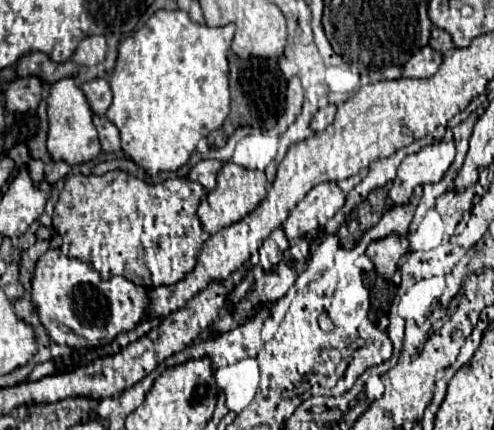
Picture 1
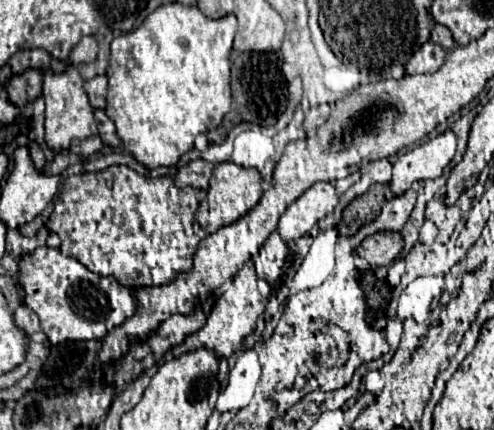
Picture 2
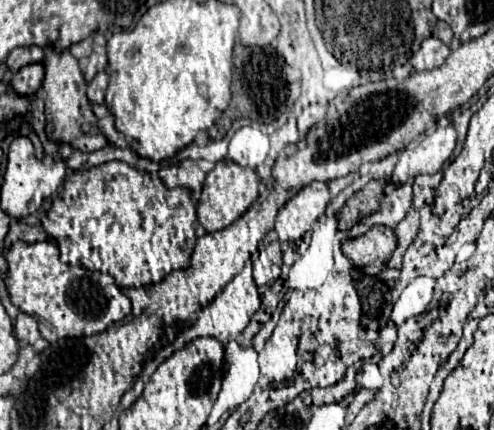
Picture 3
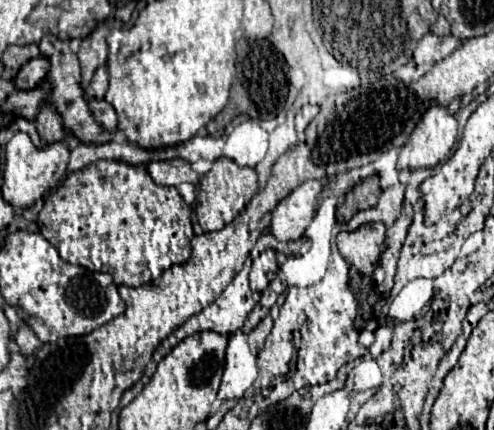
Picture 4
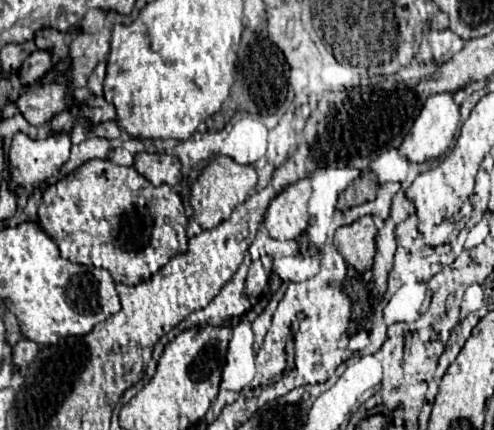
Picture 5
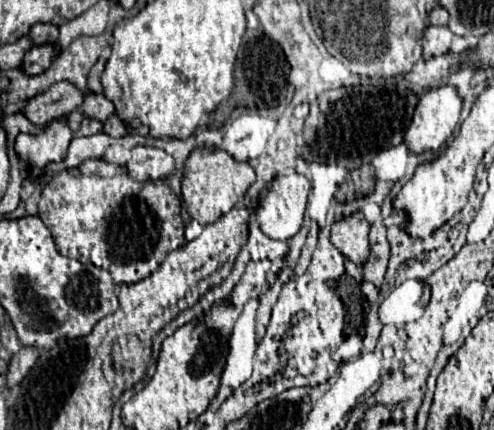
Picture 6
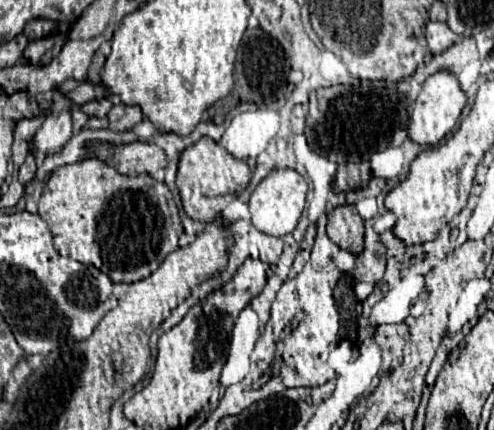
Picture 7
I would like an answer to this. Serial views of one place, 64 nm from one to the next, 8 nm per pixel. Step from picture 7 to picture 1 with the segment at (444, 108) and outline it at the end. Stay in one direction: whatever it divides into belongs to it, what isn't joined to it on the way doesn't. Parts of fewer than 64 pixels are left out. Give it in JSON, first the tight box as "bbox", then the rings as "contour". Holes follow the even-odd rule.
{"bbox":[388,142,454,204],"contour":[[[440,142],[422,148],[418,154],[406,156],[388,192],[394,204],[408,204],[416,186],[440,182],[454,160],[454,154],[452,142]]]}

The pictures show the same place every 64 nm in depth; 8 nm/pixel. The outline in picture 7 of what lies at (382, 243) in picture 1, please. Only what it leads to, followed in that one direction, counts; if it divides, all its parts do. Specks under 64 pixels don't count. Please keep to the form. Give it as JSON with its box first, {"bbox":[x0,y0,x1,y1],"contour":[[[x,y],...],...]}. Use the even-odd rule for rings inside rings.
{"bbox":[328,206,364,256],"contour":[[[338,206],[328,216],[328,238],[358,256],[364,250],[364,220],[354,206]]]}

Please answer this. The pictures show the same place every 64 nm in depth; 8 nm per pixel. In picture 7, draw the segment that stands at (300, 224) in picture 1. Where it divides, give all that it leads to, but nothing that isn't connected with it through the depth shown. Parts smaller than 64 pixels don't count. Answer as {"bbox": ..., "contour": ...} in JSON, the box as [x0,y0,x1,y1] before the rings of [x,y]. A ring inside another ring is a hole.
{"bbox":[250,170,308,236],"contour":[[[274,170],[268,178],[264,178],[258,188],[252,192],[250,196],[250,214],[252,214],[252,224],[268,234],[268,236],[286,236],[290,232],[294,232],[300,214],[304,210],[304,202],[306,202],[306,192],[308,192],[308,182],[304,180],[302,174],[298,174],[296,170]]]}

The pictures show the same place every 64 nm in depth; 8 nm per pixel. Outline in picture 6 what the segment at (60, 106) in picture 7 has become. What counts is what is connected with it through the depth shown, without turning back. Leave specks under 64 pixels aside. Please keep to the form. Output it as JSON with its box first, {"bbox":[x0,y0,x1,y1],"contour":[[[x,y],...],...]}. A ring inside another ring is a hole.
{"bbox":[14,118,72,170],"contour":[[[64,118],[54,120],[46,126],[42,134],[18,134],[14,142],[14,150],[20,162],[26,162],[30,170],[44,170],[52,162],[60,162],[66,158],[68,146],[72,140],[72,132]]]}

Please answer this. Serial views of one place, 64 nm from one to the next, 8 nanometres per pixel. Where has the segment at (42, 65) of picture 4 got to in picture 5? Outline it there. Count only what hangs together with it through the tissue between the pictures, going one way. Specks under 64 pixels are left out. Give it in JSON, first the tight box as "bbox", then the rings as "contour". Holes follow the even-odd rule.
{"bbox":[18,50,52,86],"contour":[[[36,50],[32,56],[28,56],[28,60],[24,60],[18,76],[24,86],[30,86],[30,84],[38,82],[42,76],[46,76],[50,72],[50,68],[52,68],[50,54],[44,50]]]}

